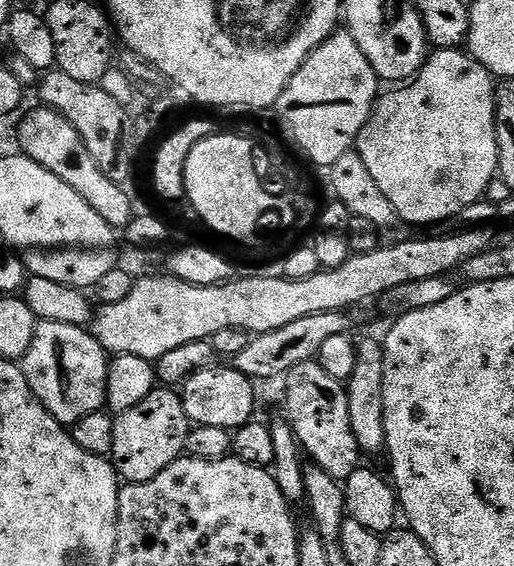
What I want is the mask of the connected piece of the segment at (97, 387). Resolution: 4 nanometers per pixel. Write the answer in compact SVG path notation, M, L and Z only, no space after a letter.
M39 321L32 347L21 362L28 387L56 420L67 427L84 415L103 412L106 405L106 380L110 361L102 344L89 328L55 321Z

